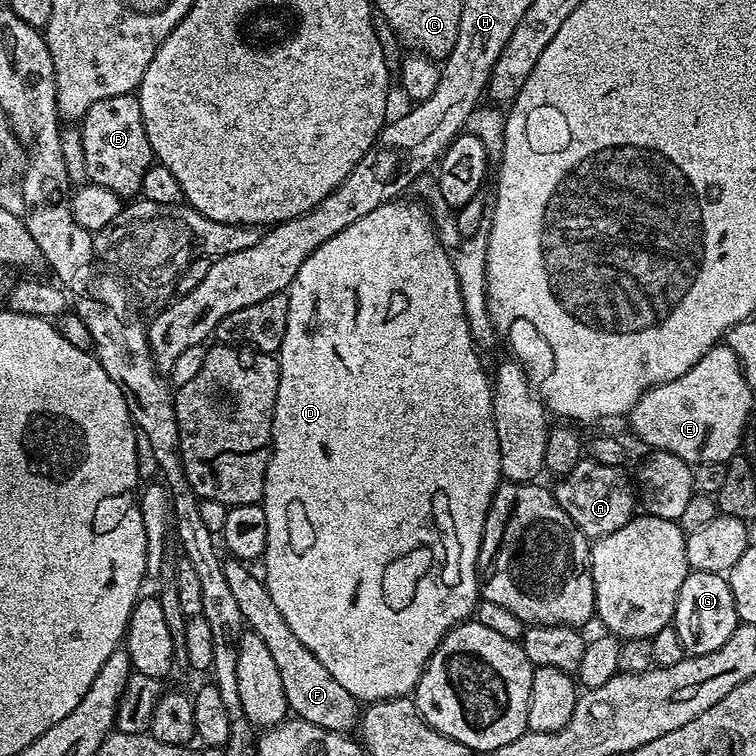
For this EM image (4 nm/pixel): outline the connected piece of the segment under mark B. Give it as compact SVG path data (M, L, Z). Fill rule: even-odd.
M135 95L102 98L90 106L84 115L82 127L82 150L86 154L86 177L91 183L102 186L106 190L114 190L122 198L136 198L141 195L142 178L146 178L146 170L154 163L150 138L146 138L146 130L142 122L140 101Z

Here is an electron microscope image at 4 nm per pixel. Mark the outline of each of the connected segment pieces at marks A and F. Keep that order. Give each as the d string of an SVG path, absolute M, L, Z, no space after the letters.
M581 458L569 473L555 481L554 495L558 506L570 514L584 536L599 538L614 534L614 530L622 530L622 526L637 515L638 492L624 472L623 467L606 466L591 458Z
M227 557L223 564L223 574L226 582L238 601L238 610L241 610L247 627L262 638L262 642L269 648L281 675L282 688L286 692L289 711L299 719L311 722L326 730L351 733L359 725L360 704L348 690L343 689L334 676L326 670L326 666L299 642L294 632L287 625L278 610L269 590L263 581L249 569L247 563Z

